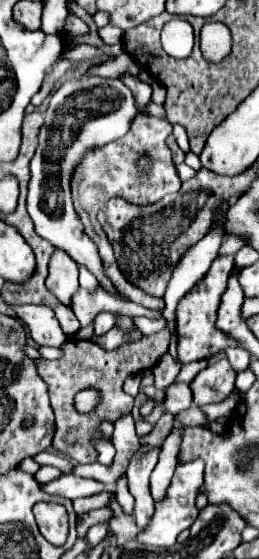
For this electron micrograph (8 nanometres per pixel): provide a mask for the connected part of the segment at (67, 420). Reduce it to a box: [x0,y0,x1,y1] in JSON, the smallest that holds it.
[35,329,172,463]

